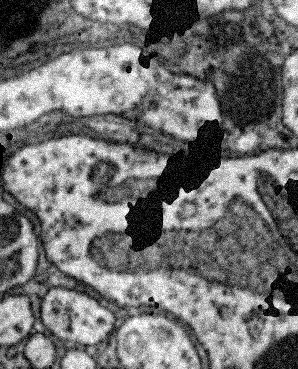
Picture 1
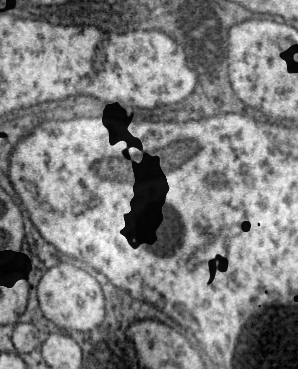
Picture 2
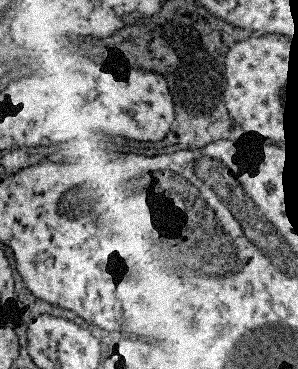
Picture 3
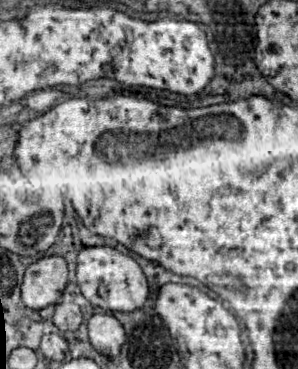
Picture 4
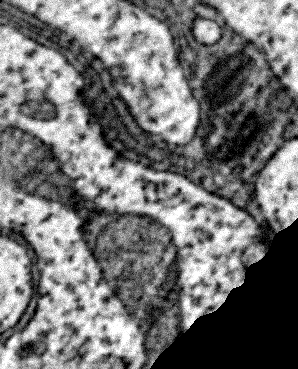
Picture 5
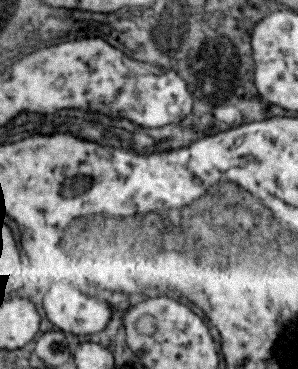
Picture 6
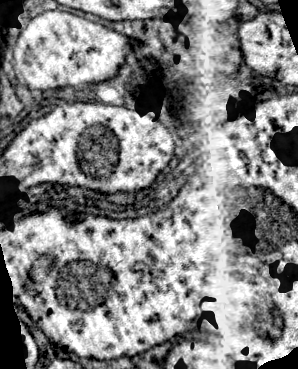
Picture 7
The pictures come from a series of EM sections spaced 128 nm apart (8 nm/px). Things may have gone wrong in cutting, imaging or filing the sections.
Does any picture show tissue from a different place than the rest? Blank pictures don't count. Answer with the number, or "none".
none

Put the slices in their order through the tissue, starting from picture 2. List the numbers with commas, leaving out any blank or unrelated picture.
2, 4, 3, 1, 6, 5, 7

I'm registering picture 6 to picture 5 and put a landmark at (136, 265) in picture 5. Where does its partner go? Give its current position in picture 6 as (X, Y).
(238, 236)

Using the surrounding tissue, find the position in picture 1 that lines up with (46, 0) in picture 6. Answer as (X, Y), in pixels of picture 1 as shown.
(87, 7)

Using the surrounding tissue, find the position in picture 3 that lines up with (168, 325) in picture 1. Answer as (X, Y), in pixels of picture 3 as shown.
(146, 349)

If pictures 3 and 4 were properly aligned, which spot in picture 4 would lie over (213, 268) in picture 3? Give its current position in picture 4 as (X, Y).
(264, 226)

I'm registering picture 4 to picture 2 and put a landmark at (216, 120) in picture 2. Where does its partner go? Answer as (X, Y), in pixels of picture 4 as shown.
(241, 100)

